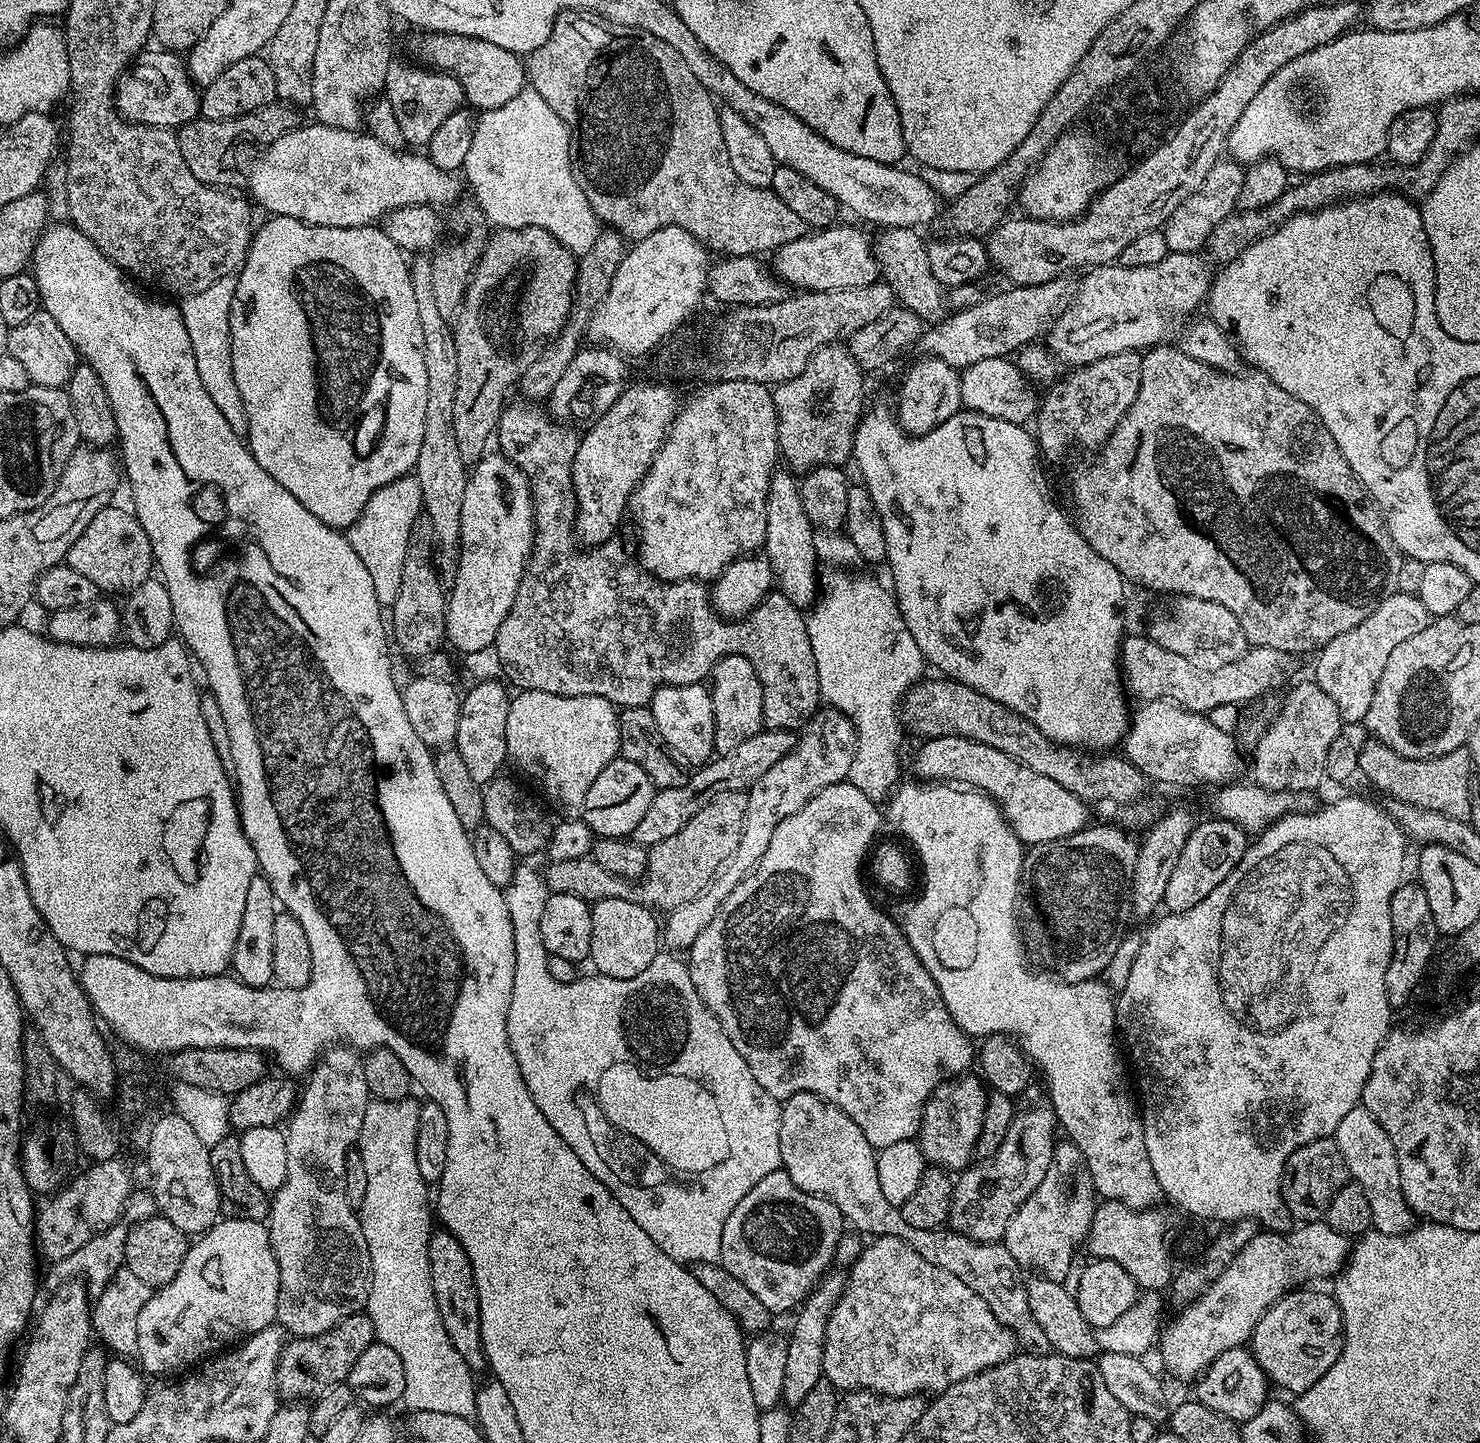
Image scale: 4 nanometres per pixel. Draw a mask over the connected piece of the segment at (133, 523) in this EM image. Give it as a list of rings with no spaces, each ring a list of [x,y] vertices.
[[[109,506],[98,510],[94,518],[90,518],[90,526],[78,534],[78,542],[70,546],[66,562],[78,574],[83,574],[94,582],[101,593],[122,592],[128,594],[132,589],[142,586],[154,572],[152,547],[146,530],[131,511]]]

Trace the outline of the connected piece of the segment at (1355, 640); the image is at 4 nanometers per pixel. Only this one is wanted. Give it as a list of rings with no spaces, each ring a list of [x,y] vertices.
[[[1397,590],[1387,596],[1365,620],[1358,622],[1354,630],[1338,634],[1338,638],[1319,649],[1315,657],[1314,683],[1330,696],[1344,724],[1364,721],[1366,710],[1370,708],[1370,698],[1378,686],[1378,678],[1382,678],[1382,670],[1386,670],[1386,658],[1390,658],[1390,650],[1394,650],[1398,642],[1406,642],[1406,638],[1418,634],[1418,630],[1426,630],[1429,623],[1428,611],[1426,606],[1422,606],[1419,596]]]

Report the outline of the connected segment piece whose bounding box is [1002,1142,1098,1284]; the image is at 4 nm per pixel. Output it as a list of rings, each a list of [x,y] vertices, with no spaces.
[[[1072,1142],[1057,1143],[1052,1155],[1052,1165],[1042,1178],[1038,1190],[1026,1198],[1016,1211],[1016,1217],[1006,1226],[1002,1243],[1014,1256],[1021,1269],[1037,1268],[1045,1280],[1059,1284],[1067,1281],[1068,1271],[1072,1268],[1072,1240],[1068,1232],[1056,1220],[1084,1220],[1091,1222],[1096,1216],[1097,1193],[1092,1181],[1082,1167],[1079,1148]]]

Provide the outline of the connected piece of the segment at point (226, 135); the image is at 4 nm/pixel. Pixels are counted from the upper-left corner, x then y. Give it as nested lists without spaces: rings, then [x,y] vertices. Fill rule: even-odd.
[[[283,102],[267,104],[262,110],[254,110],[250,114],[238,117],[237,120],[205,120],[197,118],[188,124],[183,124],[178,129],[178,139],[182,158],[186,158],[186,166],[190,166],[190,174],[198,178],[203,184],[219,185],[220,167],[228,156],[228,151],[239,140],[253,140],[259,146],[273,144],[282,134],[286,134],[291,128],[301,123],[300,116],[295,107]]]

